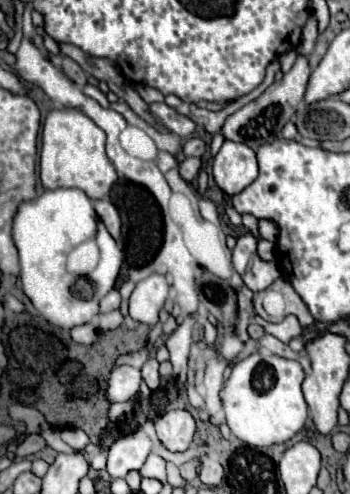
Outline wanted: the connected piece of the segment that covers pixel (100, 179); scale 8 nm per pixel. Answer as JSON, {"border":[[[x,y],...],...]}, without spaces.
{"border":[[[52,110],[42,126],[40,148],[40,182],[46,190],[52,188],[78,188],[86,192],[90,200],[104,198],[116,182],[116,170],[110,164],[106,152],[106,134],[80,110]]]}

